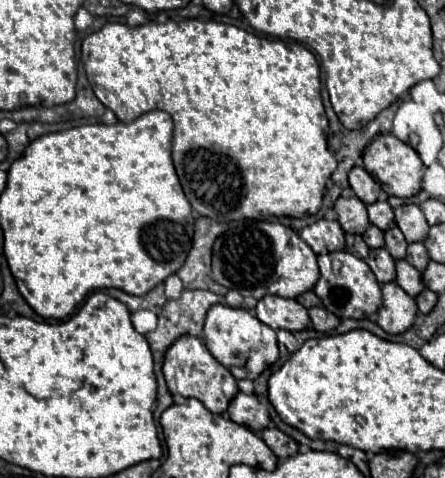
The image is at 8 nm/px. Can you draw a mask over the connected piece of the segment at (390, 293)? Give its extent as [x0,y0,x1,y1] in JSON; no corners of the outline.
[377,281,417,335]

